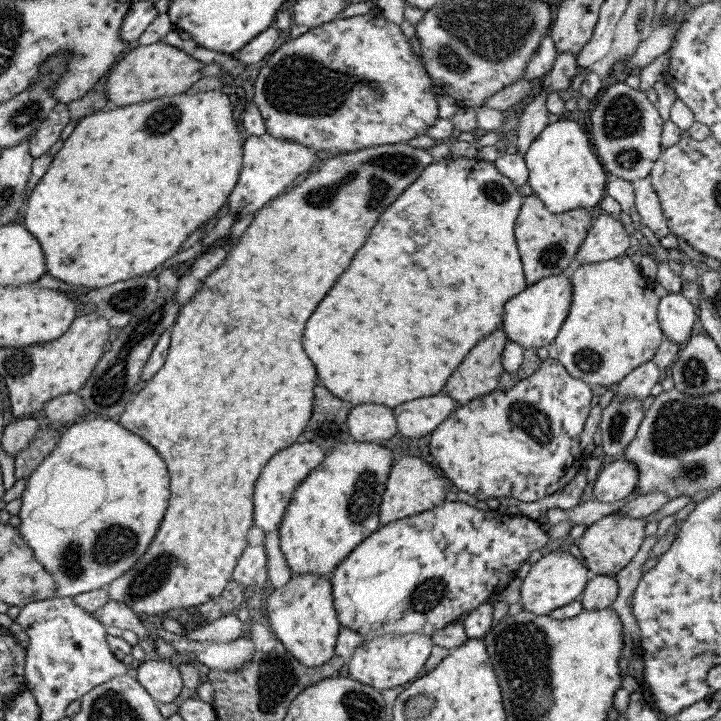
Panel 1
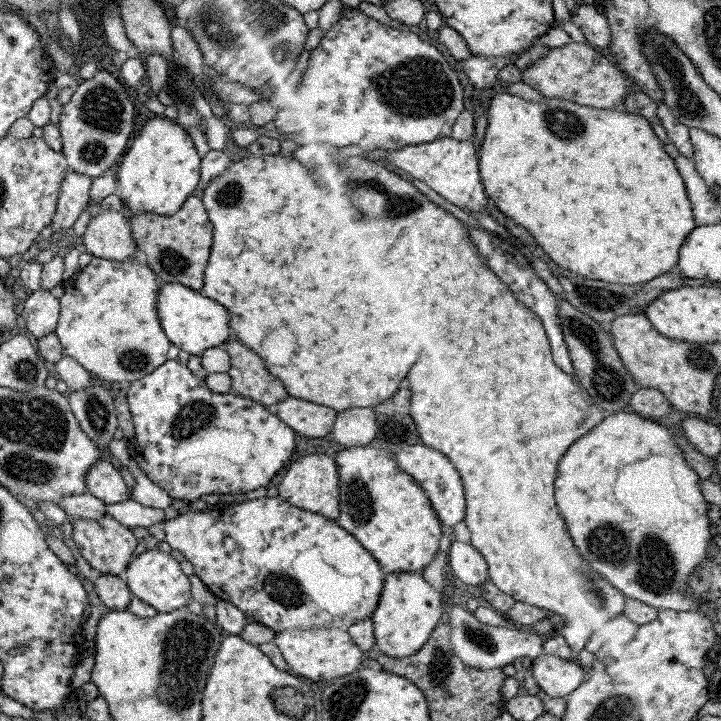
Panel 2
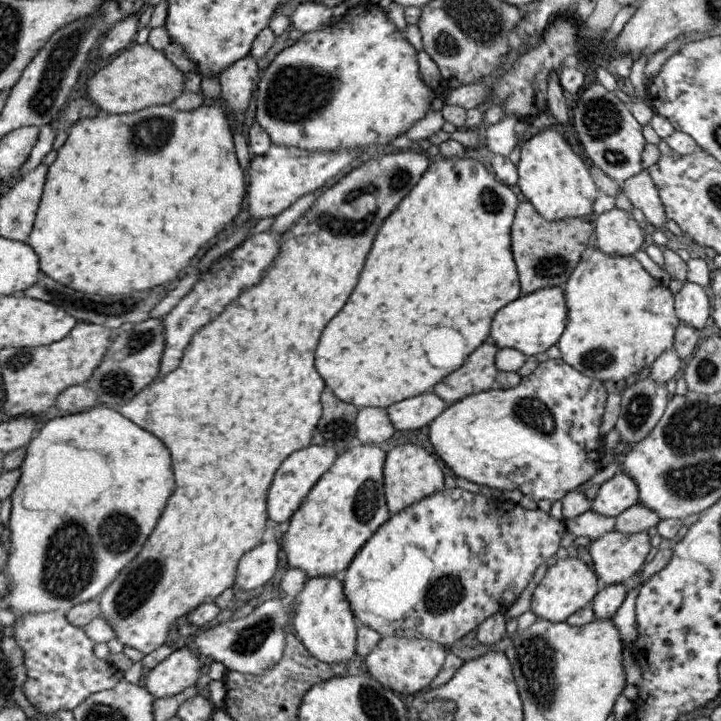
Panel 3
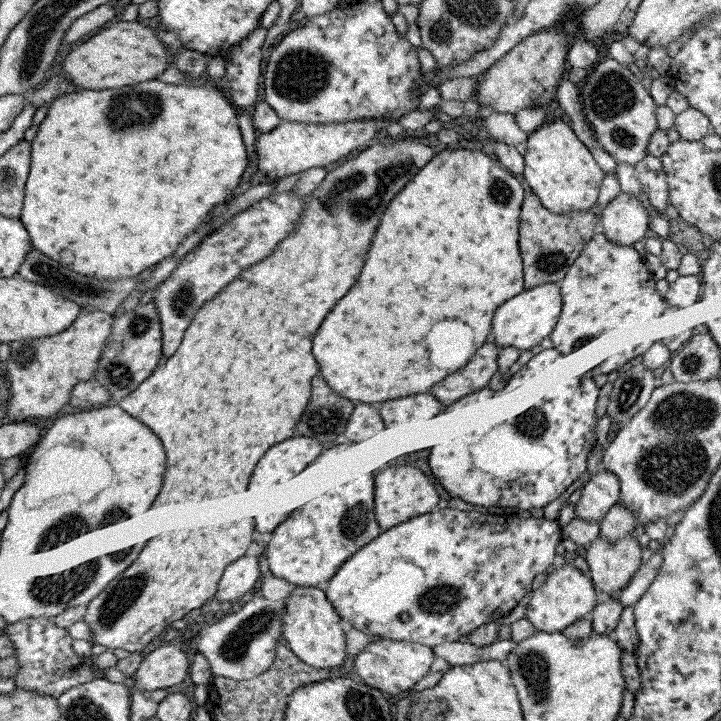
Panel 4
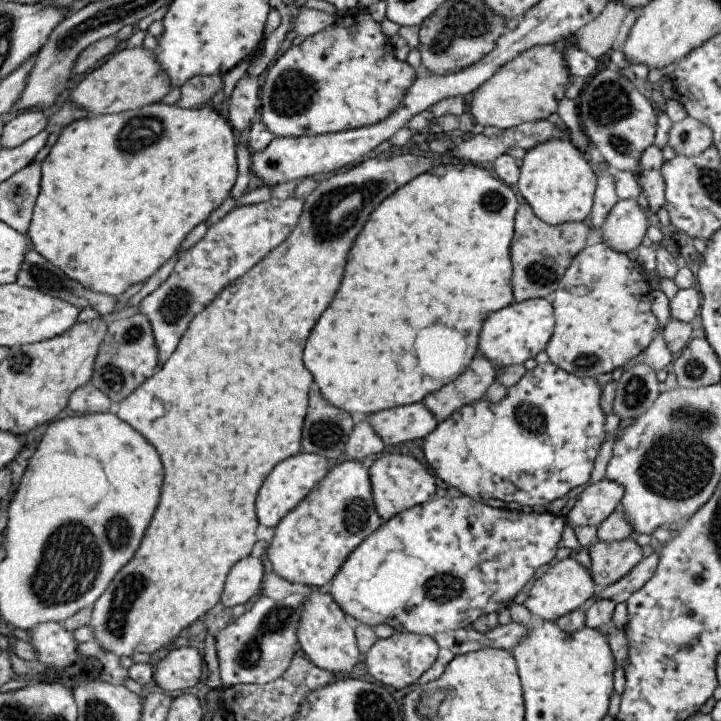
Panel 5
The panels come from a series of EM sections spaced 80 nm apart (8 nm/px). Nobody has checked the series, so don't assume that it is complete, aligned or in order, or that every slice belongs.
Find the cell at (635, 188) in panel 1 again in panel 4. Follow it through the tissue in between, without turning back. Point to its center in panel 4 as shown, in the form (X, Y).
(652, 178)

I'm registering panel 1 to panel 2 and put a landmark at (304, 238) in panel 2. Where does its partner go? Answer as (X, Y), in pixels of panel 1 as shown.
(424, 236)

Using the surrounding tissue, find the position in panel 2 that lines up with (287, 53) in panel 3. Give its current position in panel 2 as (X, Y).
(428, 51)

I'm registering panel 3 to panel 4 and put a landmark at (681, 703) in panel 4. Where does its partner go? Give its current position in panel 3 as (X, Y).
(674, 688)

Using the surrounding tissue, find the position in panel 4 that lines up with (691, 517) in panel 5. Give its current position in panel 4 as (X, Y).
(686, 515)

